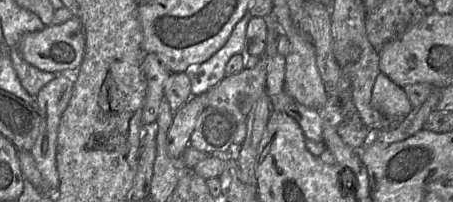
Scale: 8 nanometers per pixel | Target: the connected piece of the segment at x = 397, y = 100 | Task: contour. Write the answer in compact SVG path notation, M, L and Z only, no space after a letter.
M379 73L375 79L371 102L383 115L407 116L413 109L404 88L383 73Z

